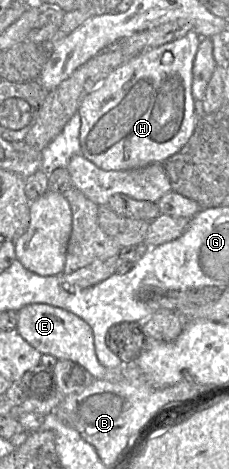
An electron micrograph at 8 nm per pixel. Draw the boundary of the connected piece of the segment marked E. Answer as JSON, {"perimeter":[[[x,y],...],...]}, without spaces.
{"perimeter":[[[29,304],[18,312],[17,331],[42,355],[48,354],[58,360],[70,360],[84,367],[95,379],[119,382],[123,379],[123,367],[103,366],[95,353],[94,334],[91,326],[76,314],[49,304]]]}

